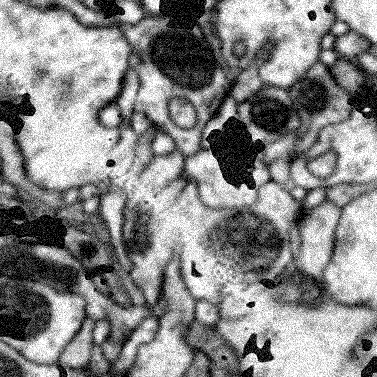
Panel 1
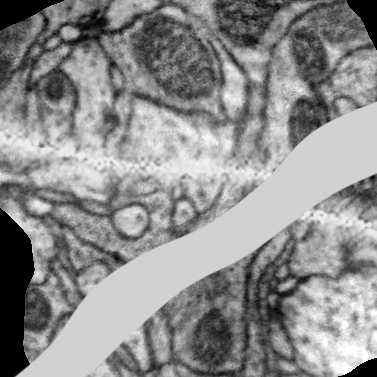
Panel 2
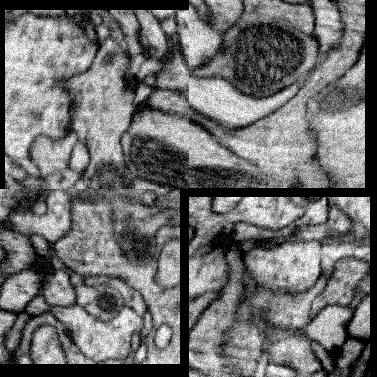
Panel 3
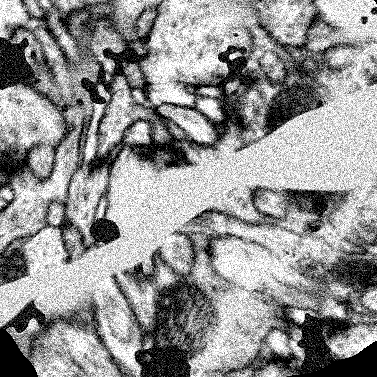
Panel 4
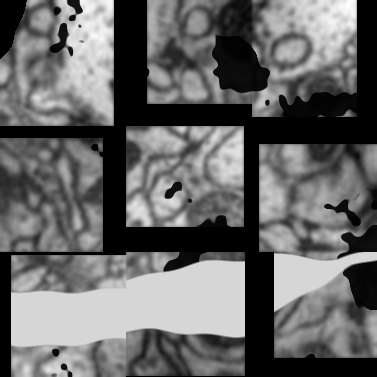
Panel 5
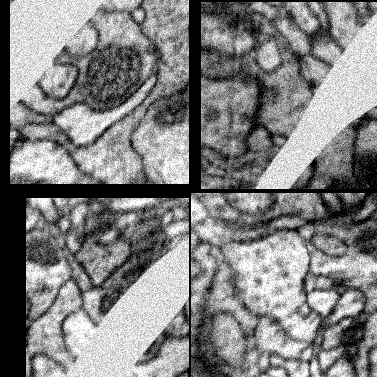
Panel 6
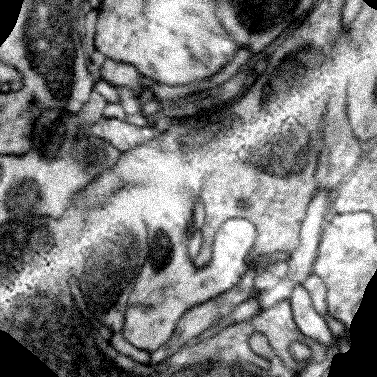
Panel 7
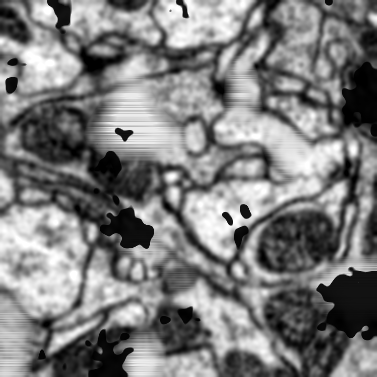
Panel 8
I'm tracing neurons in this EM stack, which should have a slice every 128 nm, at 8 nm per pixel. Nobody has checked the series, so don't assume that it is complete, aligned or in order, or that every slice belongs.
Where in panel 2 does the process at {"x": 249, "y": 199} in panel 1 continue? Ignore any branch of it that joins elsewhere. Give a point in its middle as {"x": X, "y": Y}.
{"x": 88, "y": 68}

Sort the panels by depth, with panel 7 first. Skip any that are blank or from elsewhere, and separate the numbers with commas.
7, 8, 2, 3, 6, 4, 5, 1

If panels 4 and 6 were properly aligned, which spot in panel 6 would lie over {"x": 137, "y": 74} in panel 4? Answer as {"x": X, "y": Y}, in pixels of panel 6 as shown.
{"x": 269, "y": 346}

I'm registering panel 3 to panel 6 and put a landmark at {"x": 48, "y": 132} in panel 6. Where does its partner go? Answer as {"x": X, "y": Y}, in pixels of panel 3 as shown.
{"x": 179, "y": 113}

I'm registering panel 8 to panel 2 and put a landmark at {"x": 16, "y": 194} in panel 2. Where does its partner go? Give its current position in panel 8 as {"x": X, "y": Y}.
{"x": 236, "y": 27}

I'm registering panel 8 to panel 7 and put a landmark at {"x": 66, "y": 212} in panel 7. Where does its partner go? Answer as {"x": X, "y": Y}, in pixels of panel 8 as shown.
{"x": 249, "y": 285}

